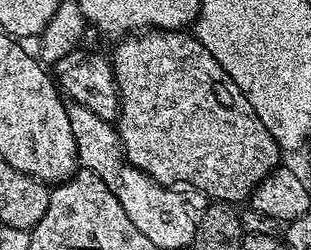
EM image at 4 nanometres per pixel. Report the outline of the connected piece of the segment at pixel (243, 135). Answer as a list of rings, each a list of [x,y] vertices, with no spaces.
[[[149,29],[129,34],[117,43],[120,44],[110,54],[110,62],[116,92],[120,95],[118,138],[127,162],[149,175],[155,183],[166,187],[187,185],[207,195],[209,200],[233,205],[243,204],[255,187],[281,166],[280,146],[270,137],[266,125],[258,121],[258,113],[254,113],[242,89],[234,85],[230,73],[214,61],[210,49],[206,49],[195,34],[184,29]]]

